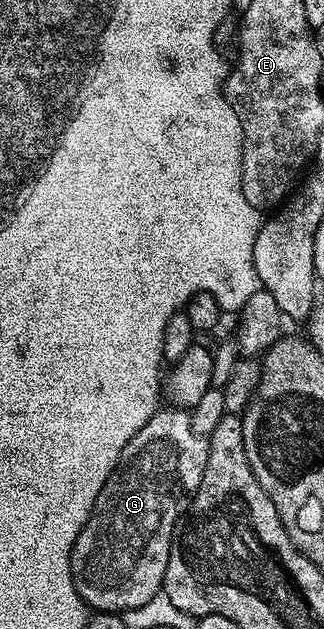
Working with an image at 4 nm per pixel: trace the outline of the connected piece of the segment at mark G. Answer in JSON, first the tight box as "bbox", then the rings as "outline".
{"bbox":[72,409,208,612],"outline":[[[157,409],[156,415],[128,441],[120,457],[120,463],[113,468],[112,475],[104,481],[102,492],[98,492],[96,503],[92,509],[92,515],[88,517],[86,524],[82,528],[82,532],[76,537],[76,546],[72,550],[72,579],[74,580],[74,588],[78,592],[78,596],[83,600],[84,605],[93,611],[123,612],[138,608],[139,605],[146,604],[152,596],[162,590],[164,577],[166,576],[166,564],[168,563],[170,548],[172,547],[172,536],[177,529],[178,519],[181,517],[180,494],[185,494],[185,496],[195,494],[198,484],[202,480],[202,472],[206,468],[206,460],[208,459],[207,441],[203,437],[196,435],[193,428],[191,428],[191,416],[187,409],[164,409]]]}

